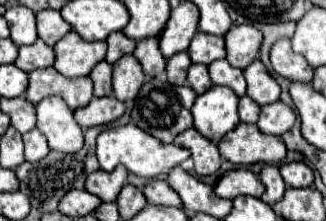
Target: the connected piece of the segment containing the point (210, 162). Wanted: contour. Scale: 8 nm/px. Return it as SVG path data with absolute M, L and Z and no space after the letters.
M189 128L183 134L179 134L173 144L191 150L191 158L195 162L195 172L199 176L209 176L219 170L221 154L217 150L217 144L203 138L195 128Z

